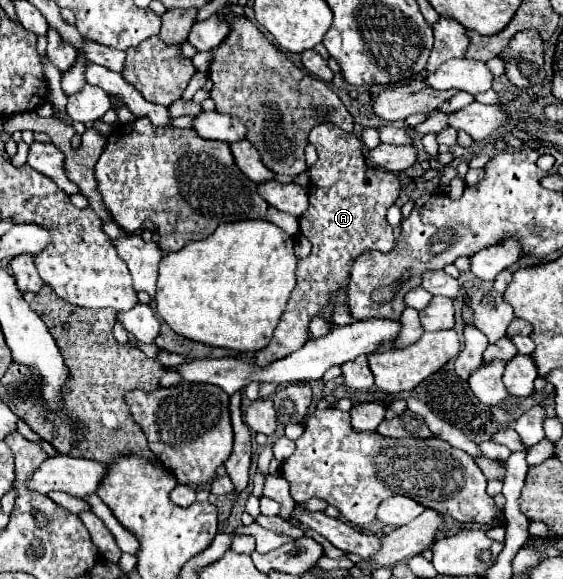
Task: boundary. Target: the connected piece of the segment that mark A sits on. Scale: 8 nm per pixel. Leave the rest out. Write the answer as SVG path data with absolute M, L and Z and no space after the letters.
M318 125L310 131L308 139L316 147L318 161L308 167L310 207L300 217L300 231L312 243L312 253L298 261L296 291L288 301L272 343L256 351L256 365L268 365L300 349L308 341L308 325L312 317L320 315L328 303L334 305L330 321L340 327L350 325L350 307L338 299L338 291L348 291L352 261L366 251L388 253L396 245L394 229L386 221L386 211L400 195L398 175L380 167L370 167L364 157L362 141L354 133L346 133L336 125Z

